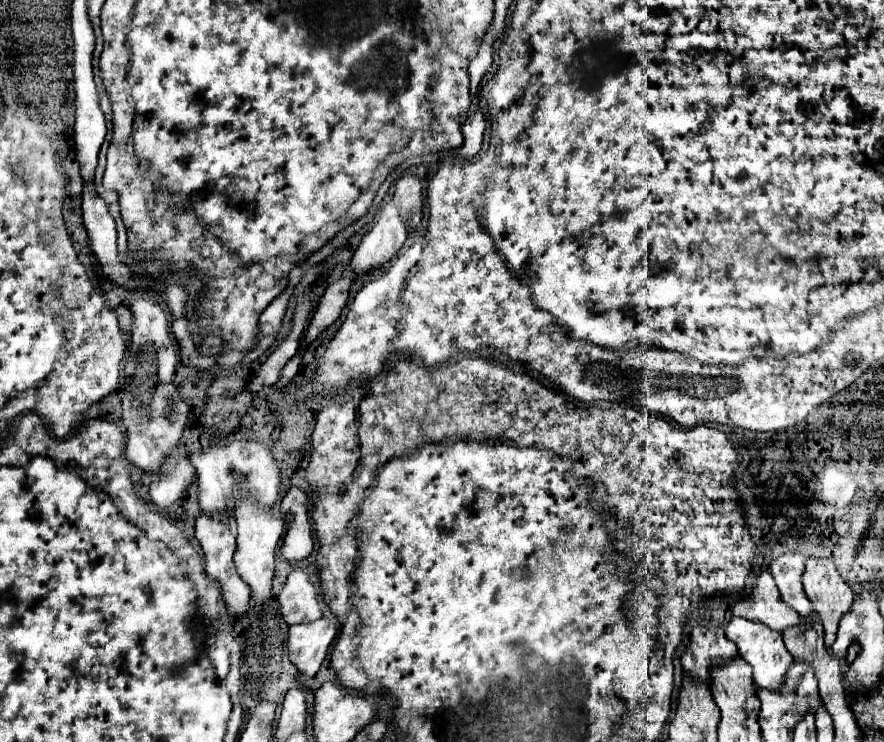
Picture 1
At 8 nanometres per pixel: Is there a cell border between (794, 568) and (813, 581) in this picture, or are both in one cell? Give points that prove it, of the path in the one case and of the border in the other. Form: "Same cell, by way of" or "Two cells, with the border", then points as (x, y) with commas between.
Two cells, with the border (808, 559), (805, 561), (803, 587), (805, 593), (808, 595), (809, 601), (812, 603), (813, 609), (815, 610), (817, 620)

